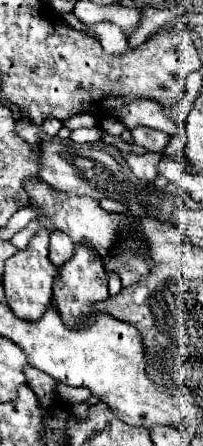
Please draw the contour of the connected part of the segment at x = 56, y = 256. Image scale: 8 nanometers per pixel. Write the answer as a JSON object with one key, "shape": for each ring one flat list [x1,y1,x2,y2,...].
{"shape":[[52,231,50,233,50,261,60,267,64,261,68,261,74,255,74,243,66,233]]}

